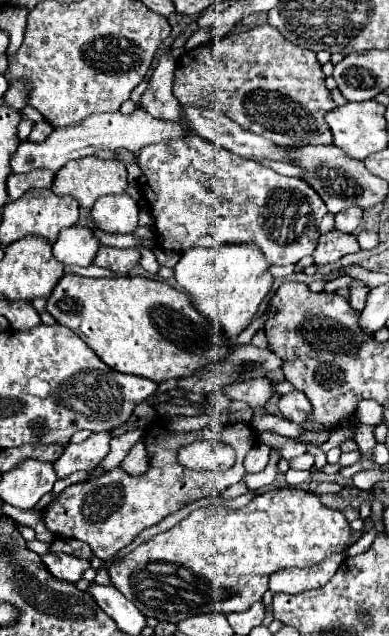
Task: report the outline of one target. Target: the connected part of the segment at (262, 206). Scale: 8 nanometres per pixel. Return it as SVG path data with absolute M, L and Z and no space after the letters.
M164 53L156 71L150 77L148 91L140 99L140 105L154 117L162 121L178 121L182 129L186 129L186 137L182 137L182 141L162 141L156 145L148 145L138 153L142 167L140 189L156 219L156 243L166 251L184 253L190 247L214 247L226 243L240 245L244 241L250 241L262 249L266 261L270 261L272 265L292 265L298 263L302 257L312 255L320 237L320 221L328 213L324 201L300 177L278 175L274 169L264 167L258 161L238 157L228 149L222 149L216 143L200 137L184 119L182 105L172 95L174 69L174 59Z

